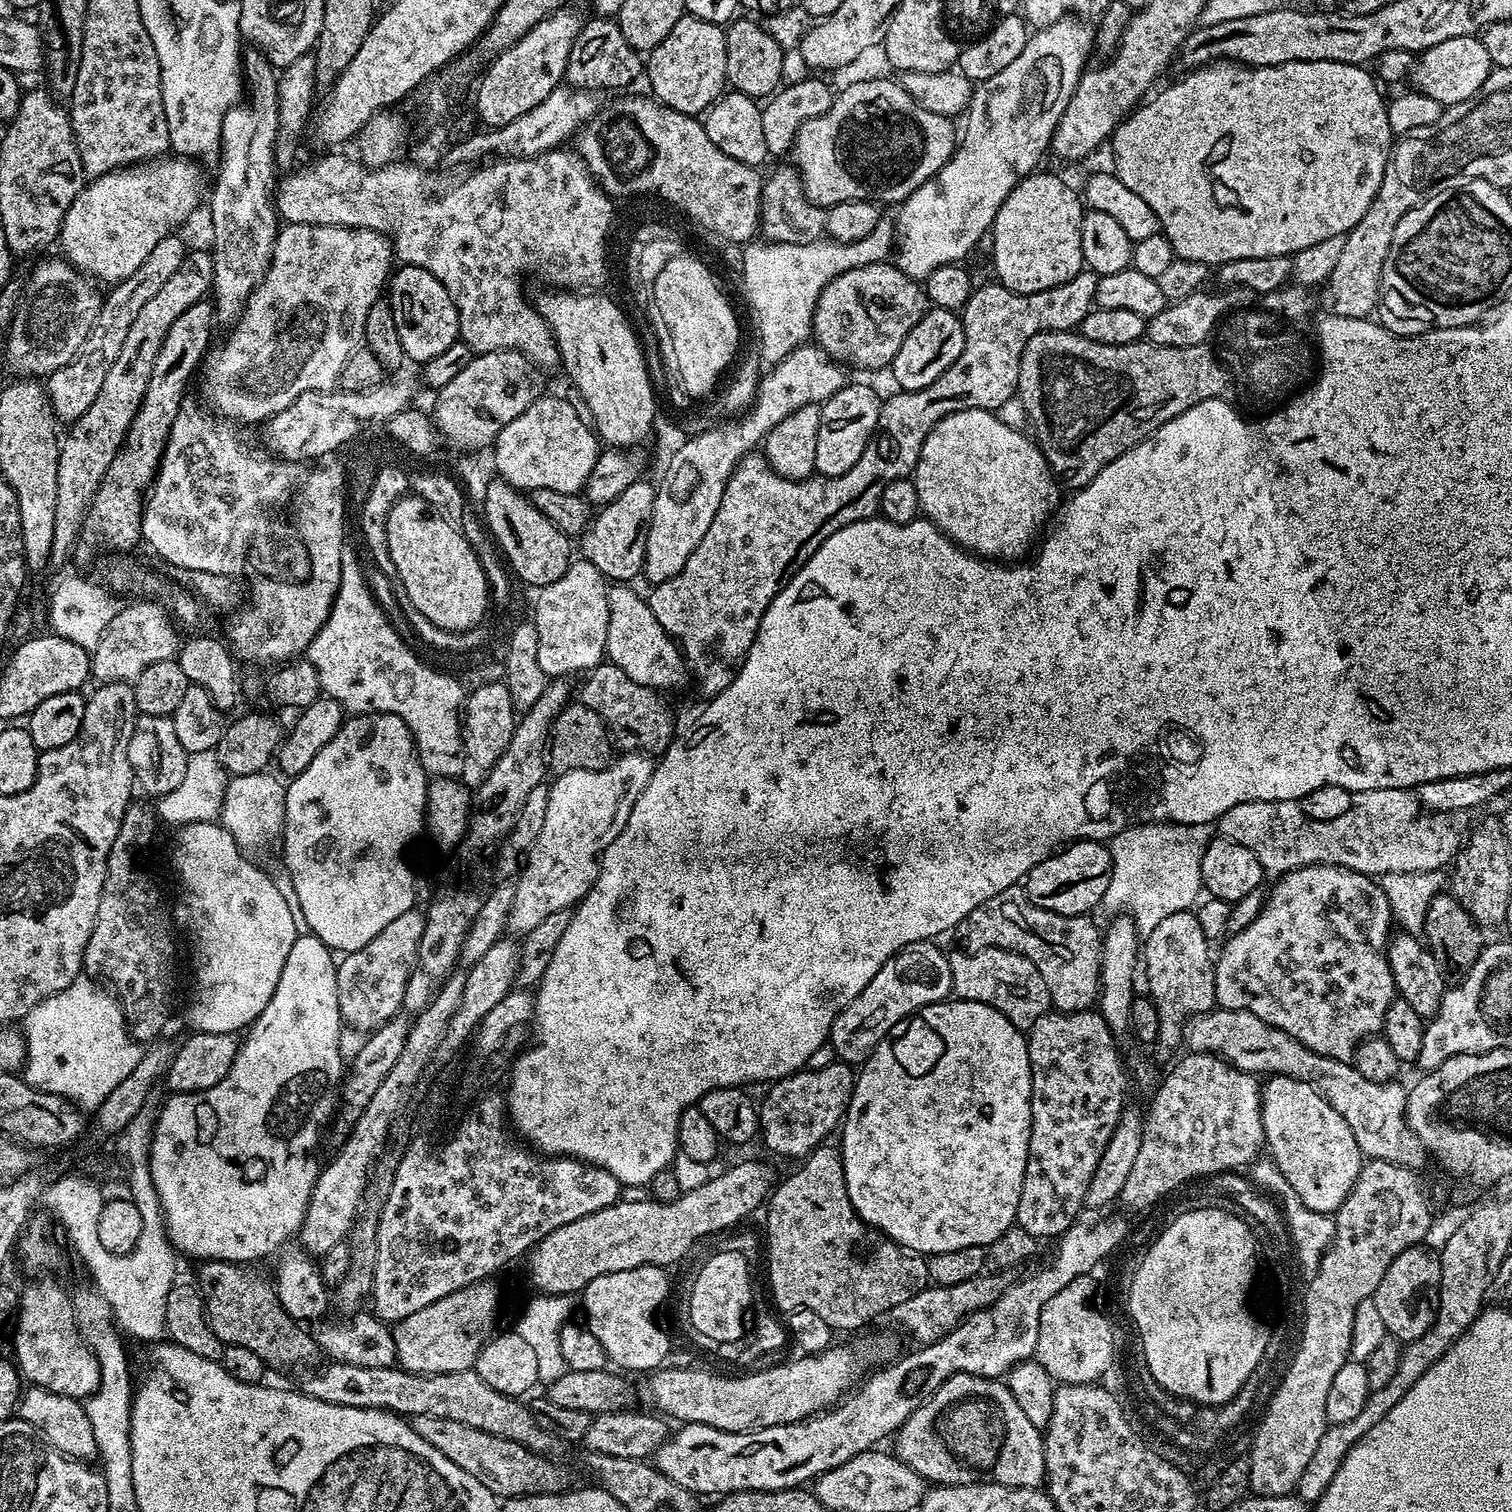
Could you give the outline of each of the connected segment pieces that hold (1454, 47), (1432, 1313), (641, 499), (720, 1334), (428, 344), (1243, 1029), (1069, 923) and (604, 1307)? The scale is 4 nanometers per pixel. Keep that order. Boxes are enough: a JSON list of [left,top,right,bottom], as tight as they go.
[[1410,36,1493,105],[1370,1246,1440,1342],[578,478,656,582],[686,1250,752,1344],[386,264,460,361],[1183,1007,1408,1162],[954,887,1102,1012],[582,1264,668,1374]]

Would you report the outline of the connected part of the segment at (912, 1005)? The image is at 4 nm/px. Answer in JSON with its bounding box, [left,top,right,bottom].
[830,940,952,1066]

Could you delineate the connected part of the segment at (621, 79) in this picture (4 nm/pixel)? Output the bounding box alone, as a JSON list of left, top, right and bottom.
[564,18,642,94]

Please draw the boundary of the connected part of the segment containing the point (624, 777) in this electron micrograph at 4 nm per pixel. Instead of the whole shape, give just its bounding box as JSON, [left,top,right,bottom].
[508,754,654,934]

